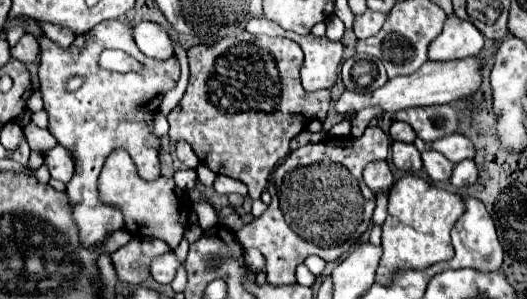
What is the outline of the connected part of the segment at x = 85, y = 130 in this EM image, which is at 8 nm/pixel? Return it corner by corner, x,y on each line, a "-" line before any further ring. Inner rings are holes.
119,20
99,22
95,28
77,36
69,48
59,48
49,38
41,38
41,62
39,62
39,90
43,94
45,110
49,112
49,132
57,142
69,150
75,162
75,174
67,184
67,196
71,202
73,220
81,234
81,246
91,248
103,242
109,232
123,228
123,216
117,208
105,206
97,200
97,178
105,164
105,158
123,148
135,162
143,180
159,178
159,140
151,136
149,122
159,108
163,92
171,90
179,80
179,62
174,55
166,61
147,58
131,38
131,28
-
105,48
121,48
129,56
145,64
143,72
119,74
99,68
97,58
-
73,76
83,76
85,82
77,92
67,92
65,84

